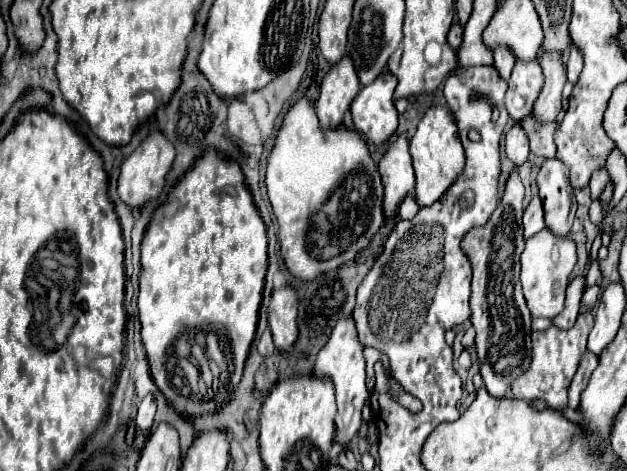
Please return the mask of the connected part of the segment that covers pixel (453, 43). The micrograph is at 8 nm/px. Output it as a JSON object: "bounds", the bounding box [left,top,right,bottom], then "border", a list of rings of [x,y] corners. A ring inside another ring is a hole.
{"bounds":[448,23,462,51],"border":[[[454,23],[452,27],[450,27],[450,33],[448,33],[448,45],[456,51],[458,47],[460,47],[460,43],[462,43],[462,25],[460,23]]]}

